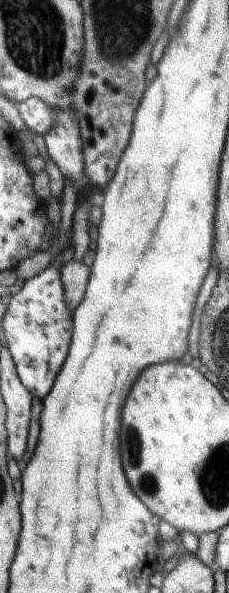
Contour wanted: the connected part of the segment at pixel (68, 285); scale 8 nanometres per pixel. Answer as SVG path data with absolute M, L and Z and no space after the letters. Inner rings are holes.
M71 261L64 267L63 283L65 283L65 291L67 291L65 295L67 295L67 305L73 314L85 301L91 276L92 267L81 261Z

